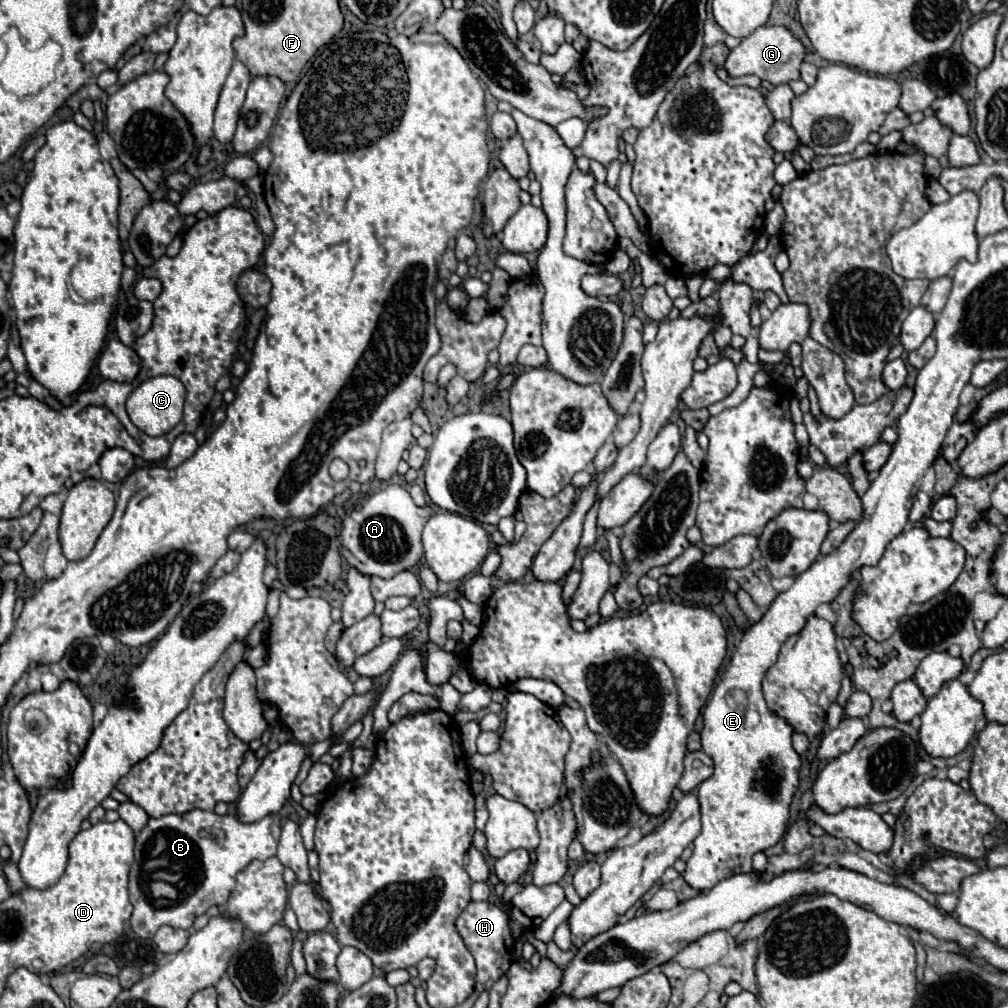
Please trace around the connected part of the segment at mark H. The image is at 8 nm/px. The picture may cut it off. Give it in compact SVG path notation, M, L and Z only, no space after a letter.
M470 902L468 908L458 916L456 928L476 960L478 974L476 974L474 996L478 996L482 990L490 990L490 986L502 974L506 974L506 970L512 964L514 938L510 934L510 926L508 926L508 914L498 904L492 904L492 902Z

